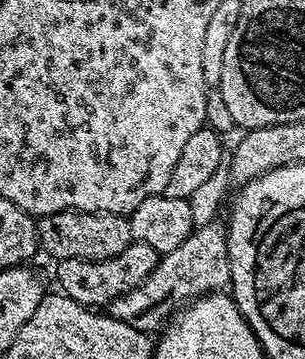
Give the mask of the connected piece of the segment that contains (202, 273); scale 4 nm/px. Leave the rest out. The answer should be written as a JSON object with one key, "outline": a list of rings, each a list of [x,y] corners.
{"outline":[[[215,219],[193,231],[185,241],[178,243],[178,247],[174,247],[174,251],[163,254],[147,279],[125,297],[111,301],[106,311],[114,319],[122,319],[122,323],[130,323],[130,327],[138,327],[138,331],[152,335],[163,330],[177,310],[197,297],[227,290],[231,279],[226,225],[223,220]]]}

